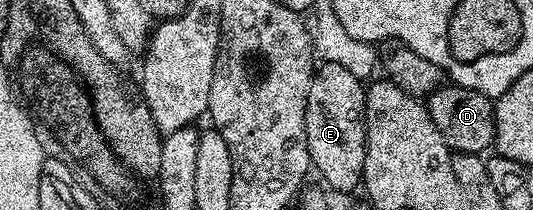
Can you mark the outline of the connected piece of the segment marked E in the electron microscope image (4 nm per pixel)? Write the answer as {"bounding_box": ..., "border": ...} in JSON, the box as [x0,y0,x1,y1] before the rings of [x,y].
{"bounding_box":[306,62,366,194],"border":[[[322,62],[314,71],[314,79],[308,88],[308,104],[306,105],[306,143],[310,153],[311,167],[327,182],[331,191],[339,190],[346,194],[349,190],[359,189],[364,168],[364,152],[366,151],[366,86],[363,79],[352,76],[345,68],[335,62]]]}

